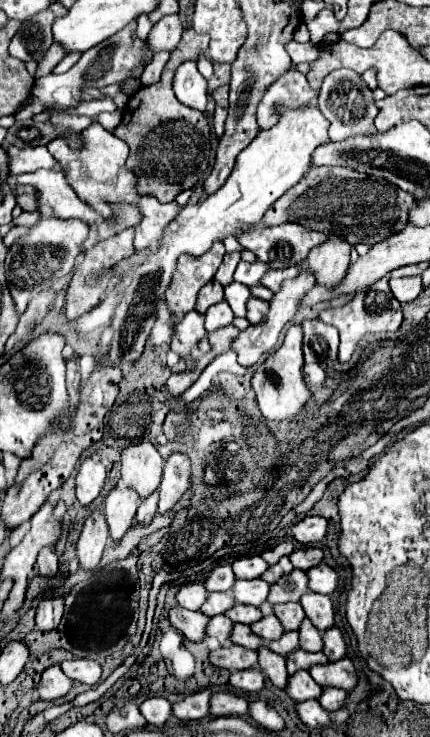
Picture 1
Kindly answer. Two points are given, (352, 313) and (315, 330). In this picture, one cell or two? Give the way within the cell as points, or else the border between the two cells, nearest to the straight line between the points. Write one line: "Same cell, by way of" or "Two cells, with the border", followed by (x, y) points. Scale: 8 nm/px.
Two cells, with the border (318, 317), (319, 320), (322, 321), (322, 323), (333, 325), (334, 327), (336, 327), (337, 332), (339, 332), (339, 353), (337, 359)

